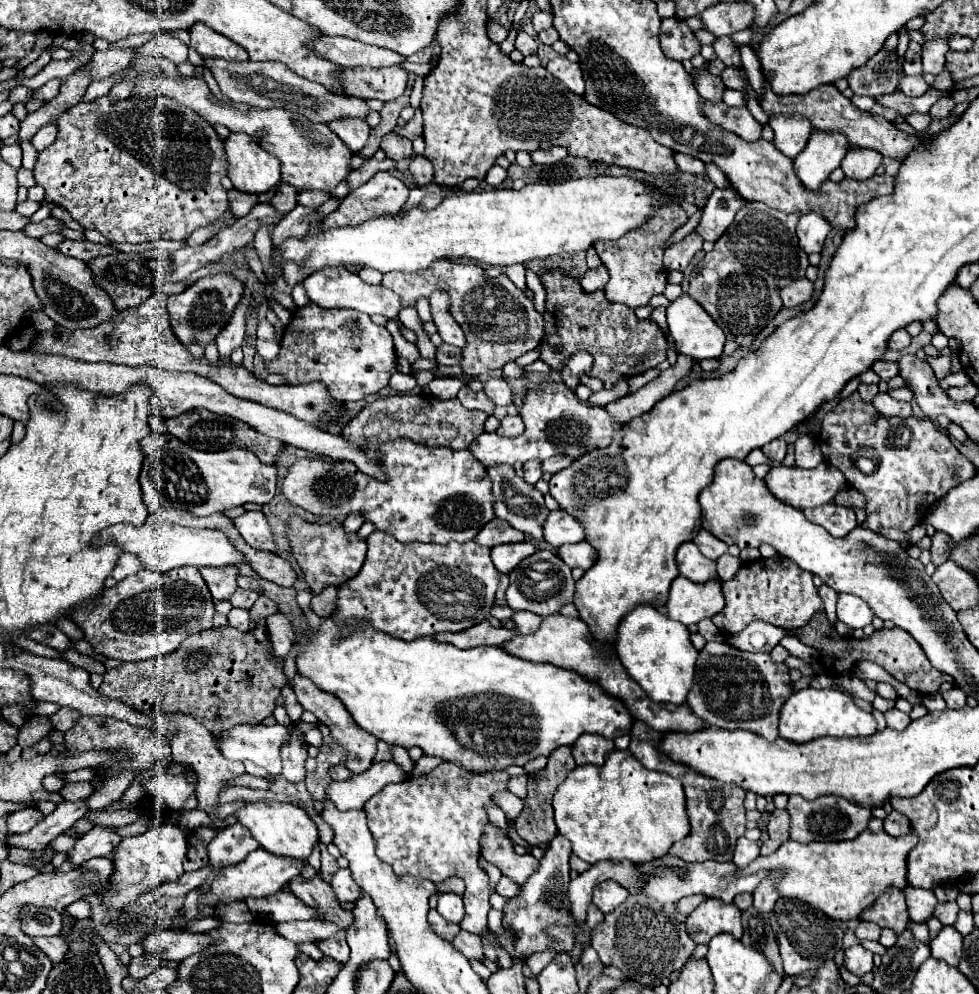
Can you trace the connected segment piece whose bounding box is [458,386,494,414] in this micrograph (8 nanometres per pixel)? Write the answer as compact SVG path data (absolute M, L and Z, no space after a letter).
M468 386L460 388L458 400L460 400L462 406L468 408L468 410L482 410L482 412L486 412L486 414L492 414L492 410L494 410L492 400L488 400L488 398L484 396L484 392L472 392Z

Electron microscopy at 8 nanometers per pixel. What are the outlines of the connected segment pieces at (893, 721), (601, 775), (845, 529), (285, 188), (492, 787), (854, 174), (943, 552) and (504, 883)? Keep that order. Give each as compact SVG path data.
M892 708L892 710L884 712L884 718L886 718L888 726L890 726L890 728L894 728L894 730L904 730L904 728L908 728L908 724L912 722L908 714L904 714L904 712L896 710L896 708Z
M628 750L610 752L602 768L590 764L576 766L554 794L554 818L558 832L572 842L572 852L588 864L600 860L648 862L656 856L664 856L674 842L686 838L690 832L682 782L666 772L644 768Z
M834 502L818 506L818 508L806 508L804 516L824 526L832 536L846 536L852 528L856 528L856 514L848 506L836 506Z
M280 182L276 194L274 194L274 198L270 202L272 202L272 206L280 208L280 212L286 214L286 212L290 212L296 206L296 196L298 196L298 190L296 188L292 188L290 184Z
M442 762L424 776L388 784L388 788L380 790L364 806L380 858L392 866L396 876L414 876L432 882L458 876L466 882L466 914L460 928L472 934L488 930L486 914L492 908L490 894L494 892L488 874L478 866L480 838L488 824L486 806L494 804L494 794L506 790L508 780L506 770L476 774L452 762Z
M860 148L856 152L848 152L844 156L840 168L844 170L846 178L866 180L866 178L870 178L876 172L876 168L880 166L880 160L882 160L882 156L876 150Z
M936 532L934 536L932 536L932 562L936 564L936 566L940 566L940 564L944 564L950 556L950 552L952 552L952 538L946 534L946 532Z
M502 876L502 878L500 878L500 882L496 884L496 892L498 892L498 894L502 894L502 896L516 896L516 894L518 894L518 890L520 890L520 886L512 884L512 880L508 880L506 876Z

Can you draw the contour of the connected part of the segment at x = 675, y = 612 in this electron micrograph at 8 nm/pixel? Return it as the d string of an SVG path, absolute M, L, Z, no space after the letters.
M678 576L672 582L666 610L668 610L668 618L678 620L684 626L690 626L718 614L724 608L724 604L726 602L718 580L702 586L690 582L684 576Z

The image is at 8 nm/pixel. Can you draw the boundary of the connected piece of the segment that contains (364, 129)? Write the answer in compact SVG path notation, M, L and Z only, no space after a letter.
M332 120L330 130L354 152L358 154L370 136L370 126L364 120Z

